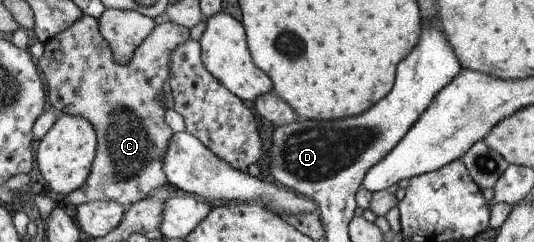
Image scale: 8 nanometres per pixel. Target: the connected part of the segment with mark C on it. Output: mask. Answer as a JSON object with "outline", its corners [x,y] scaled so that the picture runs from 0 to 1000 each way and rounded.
{"outline":[[[150,66],[135,103],[131,103],[131,112],[125,112],[120,128],[109,136],[109,145],[96,153],[90,169],[81,178],[81,223],[71,244],[71,285],[79,293],[79,310],[82,310],[82,326],[86,326],[86,360],[90,360],[88,409],[96,426],[96,442],[116,459],[120,471],[144,475],[161,492],[161,500],[165,500],[165,508],[169,508],[169,517],[176,529],[182,574],[178,645],[174,649],[159,752],[154,756],[148,777],[137,781],[131,798],[125,798],[120,810],[122,831],[144,851],[146,843],[161,835],[202,826],[215,831],[232,860],[238,860],[251,835],[268,826],[275,814],[275,806],[281,806],[281,789],[288,789],[288,781],[296,781],[296,773],[303,773],[303,764],[311,756],[309,723],[301,694],[301,657],[305,653],[313,583],[318,574],[324,541],[309,512],[309,500],[305,496],[305,459],[309,446],[292,426],[292,401],[305,388],[301,368],[303,343],[307,343],[315,318],[316,227],[326,194],[354,161],[352,124],[354,120],[348,120],[346,112],[326,103],[315,87],[307,87],[305,95],[300,95],[300,103],[290,103],[273,149],[273,161],[270,161],[270,169],[266,169],[266,178],[262,178],[262,186],[258,186],[258,194],[251,207],[251,219],[245,227],[242,252],[228,269],[212,248],[208,215],[204,211],[204,190],[193,169],[187,132],[184,128],[182,87],[169,66]]]}

